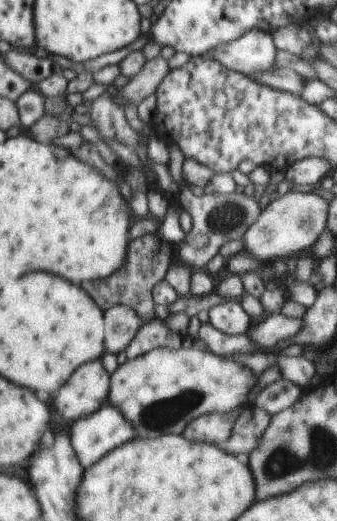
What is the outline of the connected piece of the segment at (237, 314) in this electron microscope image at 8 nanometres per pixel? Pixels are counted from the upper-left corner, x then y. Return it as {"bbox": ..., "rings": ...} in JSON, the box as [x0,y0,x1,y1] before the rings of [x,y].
{"bbox":[208,302,249,335],"rings":[[[222,302],[208,310],[208,321],[215,330],[240,335],[249,330],[248,314],[236,302]]]}

